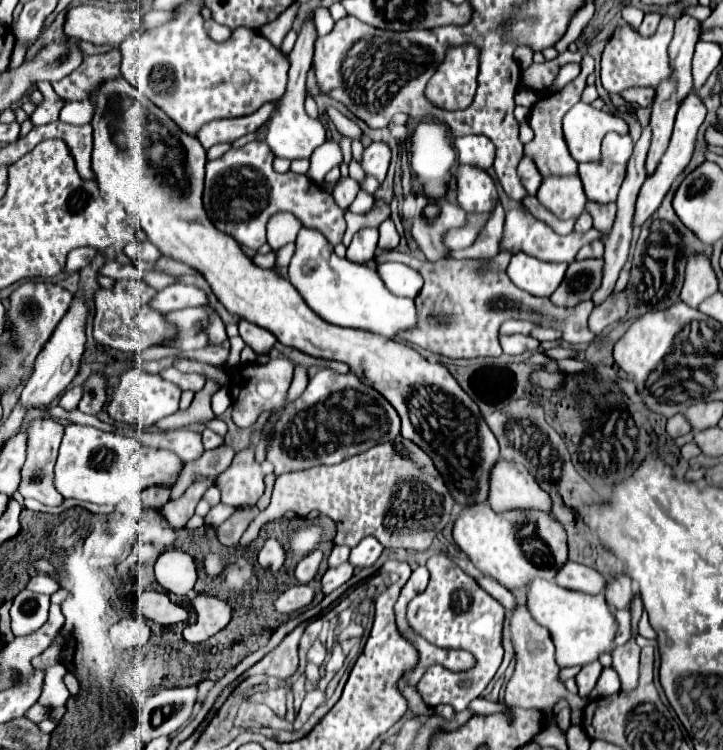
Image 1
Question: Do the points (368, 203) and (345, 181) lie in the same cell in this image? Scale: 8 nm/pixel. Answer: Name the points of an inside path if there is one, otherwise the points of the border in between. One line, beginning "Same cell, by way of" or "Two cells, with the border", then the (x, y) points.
Two cells, with the border (348, 212), (350, 204), (352, 204), (352, 202), (356, 199), (358, 192), (361, 190)

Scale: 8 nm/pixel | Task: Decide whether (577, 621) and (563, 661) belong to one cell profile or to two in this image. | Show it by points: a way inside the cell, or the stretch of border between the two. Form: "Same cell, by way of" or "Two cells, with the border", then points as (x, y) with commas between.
Same cell, by way of (565, 639)

